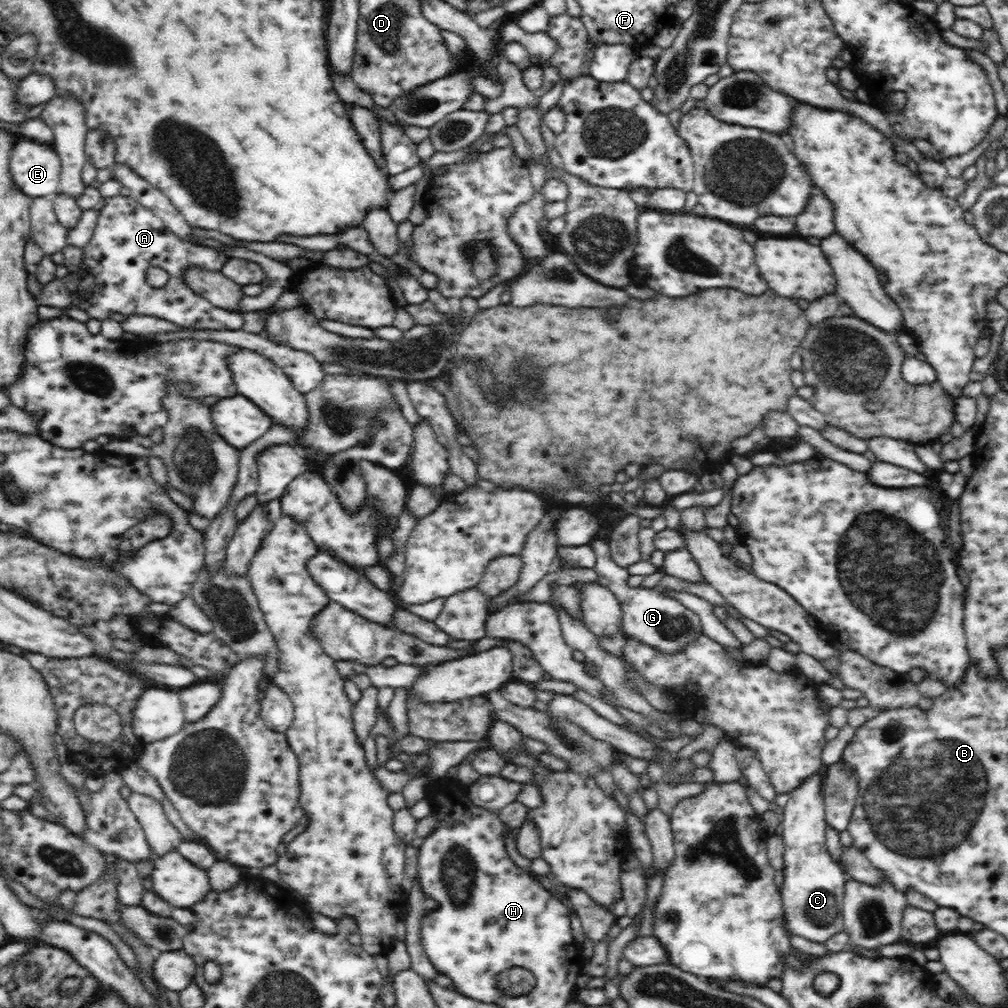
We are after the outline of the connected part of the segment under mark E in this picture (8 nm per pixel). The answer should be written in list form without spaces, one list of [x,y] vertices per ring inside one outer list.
[[[19,138],[12,149],[9,167],[15,185],[33,200],[60,192],[61,160],[48,144]]]

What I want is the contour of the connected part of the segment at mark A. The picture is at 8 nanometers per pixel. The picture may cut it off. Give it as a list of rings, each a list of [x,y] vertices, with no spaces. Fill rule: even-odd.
[[[119,195],[102,200],[106,205],[98,212],[92,238],[81,249],[84,250],[84,264],[88,266],[88,272],[104,288],[90,288],[90,292],[80,294],[84,302],[90,304],[80,304],[82,300],[76,300],[76,308],[87,312],[89,318],[100,321],[110,318],[112,312],[119,312],[125,316],[156,316],[172,324],[197,330],[242,328],[242,312],[230,312],[214,306],[208,299],[190,289],[182,277],[182,272],[190,266],[221,272],[228,256],[218,249],[180,239],[161,218],[131,197]],[[152,266],[168,273],[169,279],[163,287],[152,287],[146,281],[148,268]]]

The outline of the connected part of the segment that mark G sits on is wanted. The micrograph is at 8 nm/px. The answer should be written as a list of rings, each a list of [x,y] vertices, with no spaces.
[[[594,539],[590,542],[596,555],[595,571],[601,586],[608,588],[622,605],[622,632],[626,637],[632,637],[649,647],[664,653],[675,653],[683,649],[689,642],[695,641],[702,633],[702,625],[698,614],[688,610],[675,600],[656,589],[631,588],[628,586],[629,573],[619,568],[612,560],[609,544],[606,540]]]

